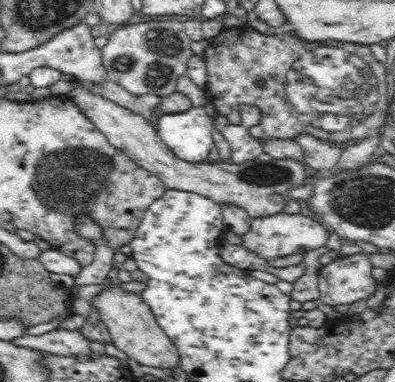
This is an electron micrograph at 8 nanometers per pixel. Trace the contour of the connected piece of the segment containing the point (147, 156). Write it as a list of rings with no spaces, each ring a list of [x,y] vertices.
[[[63,75],[61,80],[73,84],[73,89],[66,94],[66,97],[72,98],[73,102],[77,103],[98,131],[102,132],[114,147],[121,149],[140,168],[160,179],[168,190],[177,189],[199,193],[217,202],[220,207],[238,206],[244,209],[251,218],[263,218],[282,213],[286,204],[294,200],[288,195],[288,191],[292,187],[300,186],[304,175],[309,175],[304,173],[303,163],[273,159],[271,155],[264,152],[242,164],[222,160],[202,163],[183,161],[176,157],[162,141],[148,119],[100,95],[96,96],[86,84],[68,75]]]

